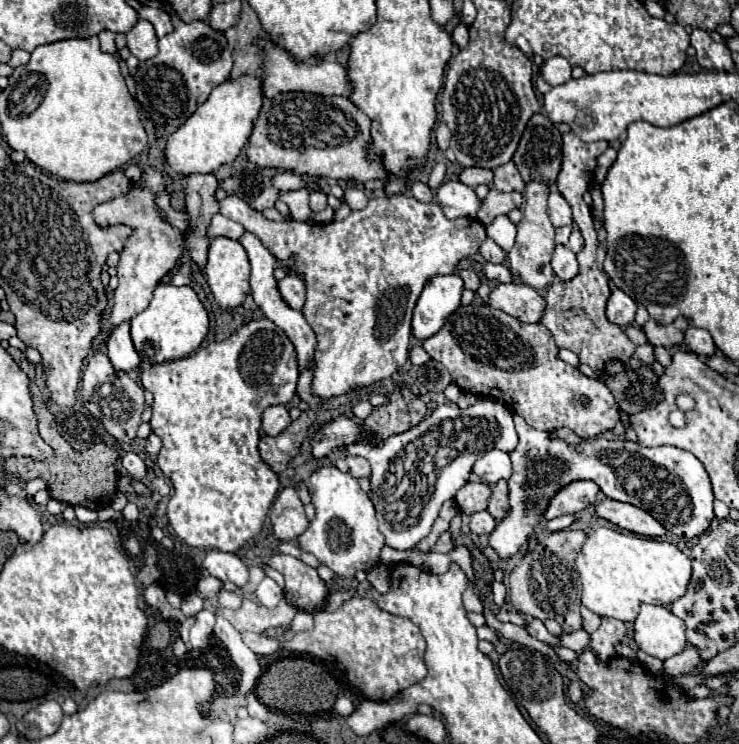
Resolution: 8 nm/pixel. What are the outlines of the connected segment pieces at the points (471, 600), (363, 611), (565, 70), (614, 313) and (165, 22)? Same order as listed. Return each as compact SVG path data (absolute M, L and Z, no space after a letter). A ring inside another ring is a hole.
M470 583L470 587L468 587L466 593L464 593L464 607L466 607L468 611L472 611L472 613L484 613L484 605L482 605L480 599L474 595L472 583Z
M352 597L336 611L316 611L314 629L282 641L280 647L296 653L312 653L336 665L340 671L346 671L350 683L372 701L390 701L396 693L426 677L422 659L426 643L420 629L406 617L378 609L376 603L366 597Z
M552 57L544 61L542 73L550 85L562 85L572 77L572 67L564 57Z
M620 289L612 291L608 305L606 305L606 317L610 323L618 325L618 327L628 327L634 323L634 315L636 315L636 303Z
M142 7L138 11L140 19L146 19L154 25L156 29L156 35L158 37L164 37L166 33L172 33L172 21L170 21L170 15L164 11L164 9L154 9L154 7Z

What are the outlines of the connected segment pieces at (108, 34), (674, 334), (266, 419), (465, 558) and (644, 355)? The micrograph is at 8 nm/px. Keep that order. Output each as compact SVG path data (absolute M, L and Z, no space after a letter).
M102 31L102 33L98 33L98 37L100 37L100 45L102 45L102 51L106 51L106 53L114 53L114 49L116 49L116 45L114 45L114 33L112 31Z
M678 317L674 323L670 325L658 325L654 319L650 319L646 325L644 325L644 333L648 337L648 341L658 347L674 347L674 345L680 345L684 341L684 333L688 329L688 321L684 317Z
M272 405L262 411L262 429L266 435L276 437L290 425L288 409L284 405Z
M456 545L452 551L450 551L450 559L454 561L454 563L458 563L464 571L466 571L466 575L470 577L470 581L472 581L472 565L470 565L470 551L466 549L466 545Z
M650 343L640 345L640 347L636 349L634 357L636 357L636 359L640 359L640 361L644 361L644 363L654 363L654 361L656 361L656 357L654 357L654 347L652 347Z

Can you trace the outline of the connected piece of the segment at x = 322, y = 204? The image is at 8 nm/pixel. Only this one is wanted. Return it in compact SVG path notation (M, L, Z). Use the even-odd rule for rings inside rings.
M312 191L309 197L309 207L312 211L322 211L326 209L326 195L322 191Z

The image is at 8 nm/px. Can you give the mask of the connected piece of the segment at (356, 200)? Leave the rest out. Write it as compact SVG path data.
M348 187L348 189L346 189L346 203L348 203L350 207L366 207L366 205L368 205L368 197L364 195L362 189Z

